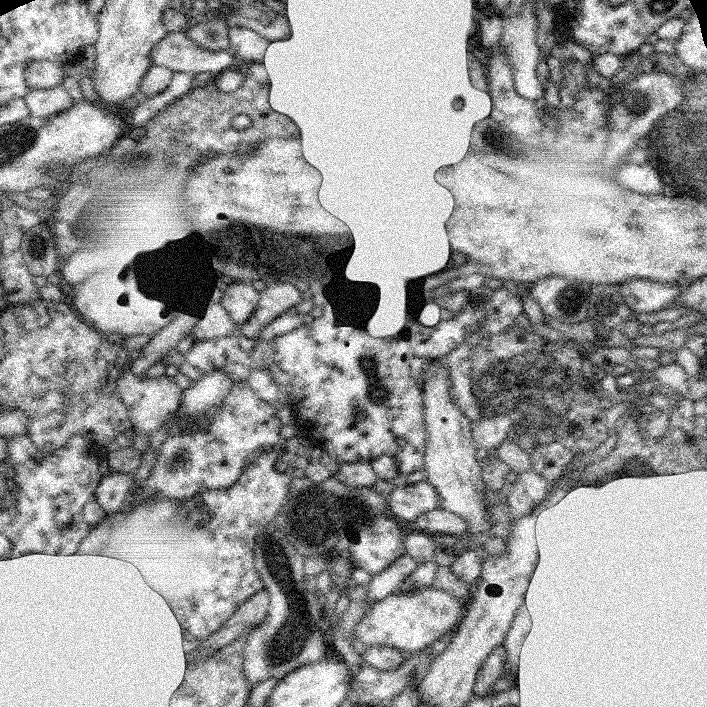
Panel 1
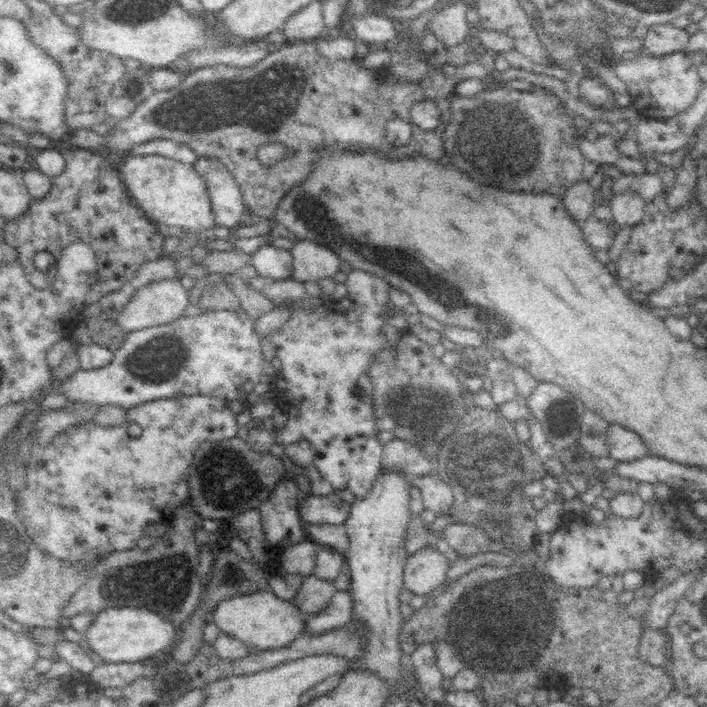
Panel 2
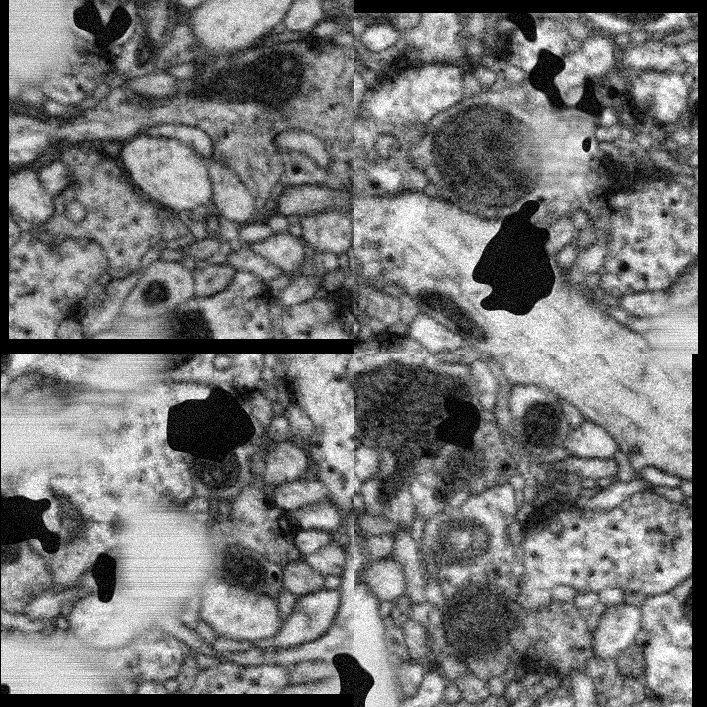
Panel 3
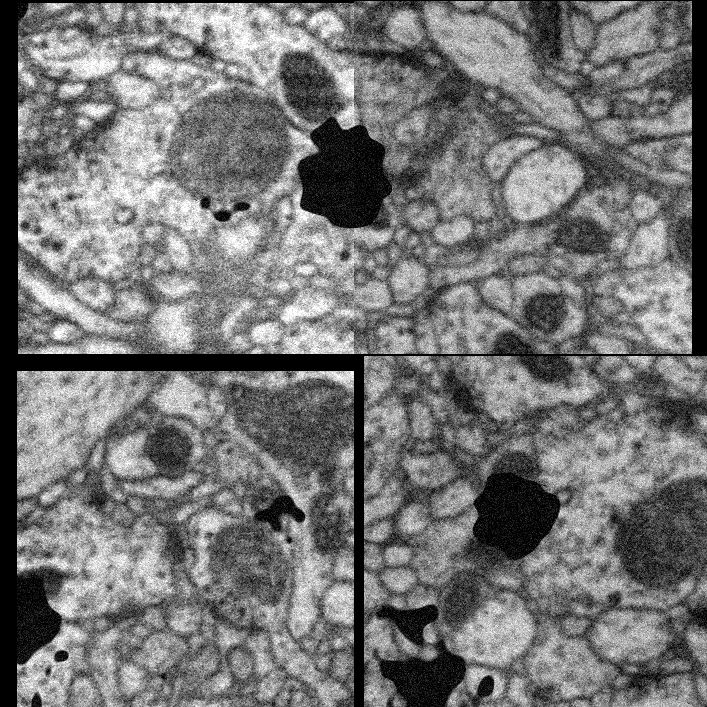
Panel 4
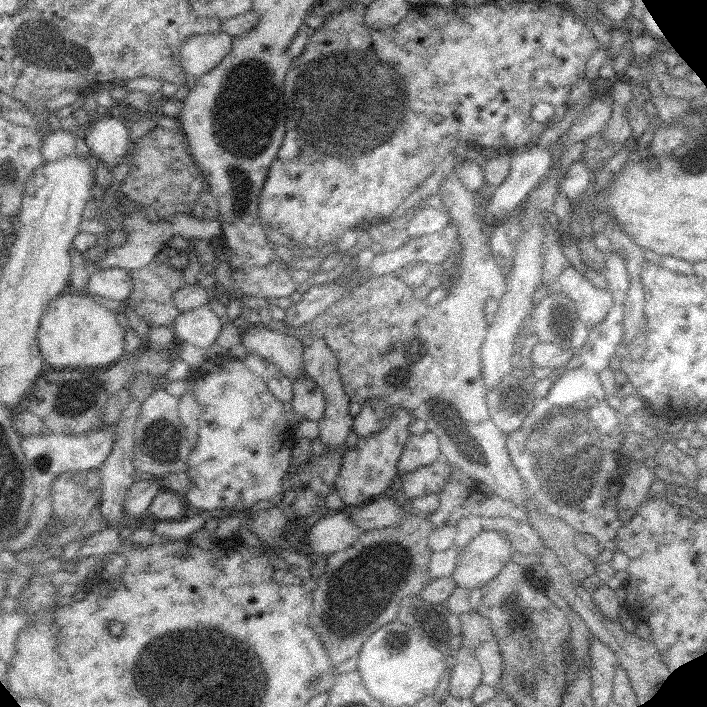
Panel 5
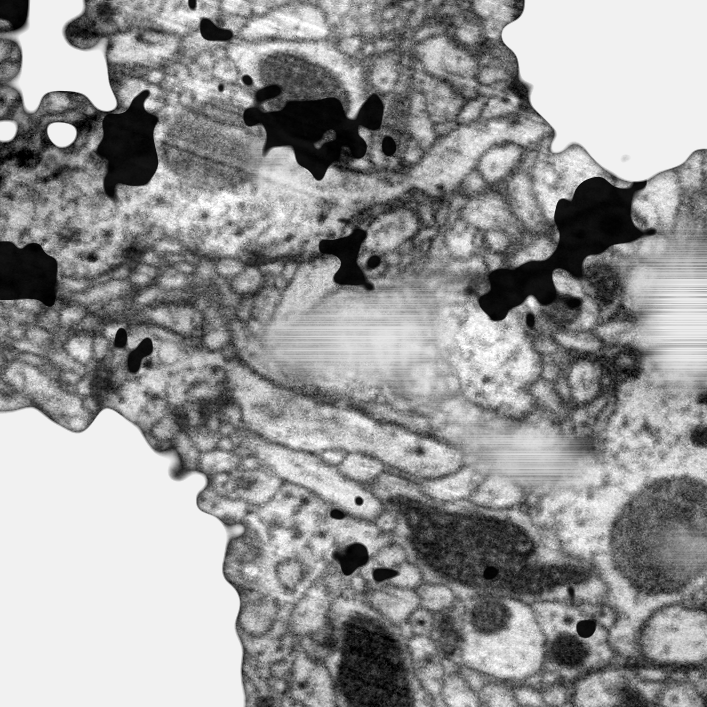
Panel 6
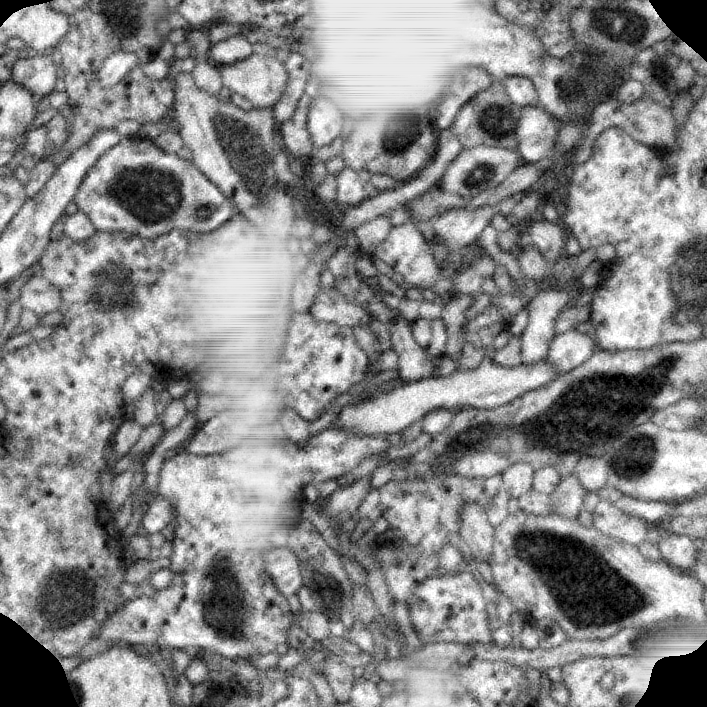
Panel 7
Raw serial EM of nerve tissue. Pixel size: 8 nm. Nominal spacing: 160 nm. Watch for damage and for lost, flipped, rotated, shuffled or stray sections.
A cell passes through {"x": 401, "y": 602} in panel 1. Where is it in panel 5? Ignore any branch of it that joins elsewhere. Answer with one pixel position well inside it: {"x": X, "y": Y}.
{"x": 398, "y": 666}

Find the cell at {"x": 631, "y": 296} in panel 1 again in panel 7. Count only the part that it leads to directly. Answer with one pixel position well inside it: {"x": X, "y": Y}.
{"x": 280, "y": 563}

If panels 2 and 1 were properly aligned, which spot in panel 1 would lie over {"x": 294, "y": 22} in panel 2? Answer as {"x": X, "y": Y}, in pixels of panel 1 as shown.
{"x": 143, "y": 91}

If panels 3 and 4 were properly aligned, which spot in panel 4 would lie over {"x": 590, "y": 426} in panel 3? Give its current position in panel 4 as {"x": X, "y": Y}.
{"x": 117, "y": 444}

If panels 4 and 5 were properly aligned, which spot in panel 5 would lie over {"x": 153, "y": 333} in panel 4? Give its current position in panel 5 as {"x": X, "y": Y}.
{"x": 517, "y": 210}

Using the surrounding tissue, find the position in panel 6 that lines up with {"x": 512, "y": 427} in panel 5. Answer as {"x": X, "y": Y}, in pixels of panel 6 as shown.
{"x": 265, "y": 505}

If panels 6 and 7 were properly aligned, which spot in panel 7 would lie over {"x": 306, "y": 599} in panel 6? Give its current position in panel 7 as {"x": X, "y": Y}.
{"x": 481, "y": 568}

